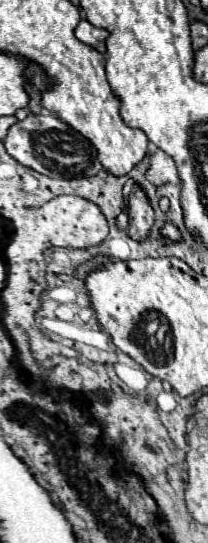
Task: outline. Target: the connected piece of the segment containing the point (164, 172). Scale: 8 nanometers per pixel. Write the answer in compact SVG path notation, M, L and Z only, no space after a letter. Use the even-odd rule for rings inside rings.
M156 150L150 156L150 168L148 168L146 176L156 186L166 184L166 182L172 182L172 184L180 182L180 176L176 172L176 162L166 152L162 152L162 150Z

